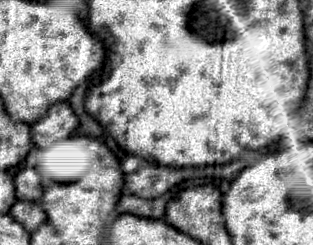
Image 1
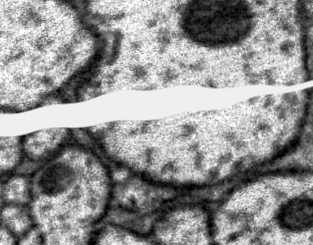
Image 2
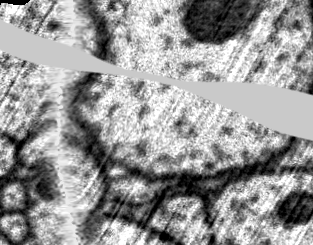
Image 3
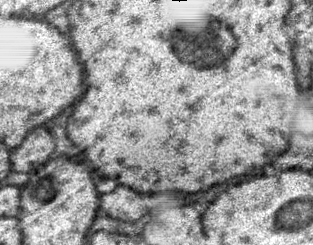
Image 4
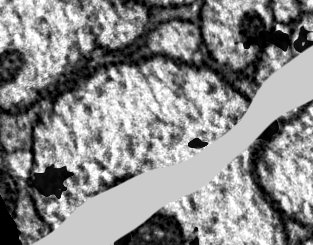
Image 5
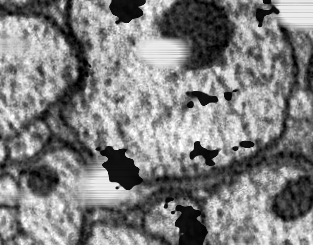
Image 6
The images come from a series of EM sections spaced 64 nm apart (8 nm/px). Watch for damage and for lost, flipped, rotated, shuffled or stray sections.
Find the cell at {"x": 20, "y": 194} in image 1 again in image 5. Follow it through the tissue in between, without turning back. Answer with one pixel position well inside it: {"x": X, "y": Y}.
{"x": 284, "y": 8}

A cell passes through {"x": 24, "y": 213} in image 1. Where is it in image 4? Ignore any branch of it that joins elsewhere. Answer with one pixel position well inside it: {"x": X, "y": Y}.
{"x": 6, "y": 231}

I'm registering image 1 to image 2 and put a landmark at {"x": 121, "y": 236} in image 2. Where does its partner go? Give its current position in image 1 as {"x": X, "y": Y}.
{"x": 134, "y": 223}

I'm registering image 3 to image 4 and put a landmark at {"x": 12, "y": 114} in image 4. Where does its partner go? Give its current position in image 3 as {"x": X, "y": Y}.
{"x": 22, "y": 112}

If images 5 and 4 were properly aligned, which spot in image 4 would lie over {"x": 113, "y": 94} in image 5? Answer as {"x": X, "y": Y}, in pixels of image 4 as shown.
{"x": 196, "y": 162}

